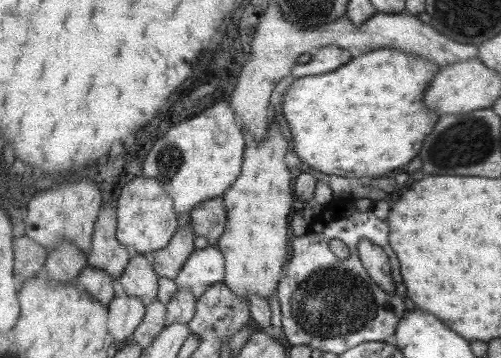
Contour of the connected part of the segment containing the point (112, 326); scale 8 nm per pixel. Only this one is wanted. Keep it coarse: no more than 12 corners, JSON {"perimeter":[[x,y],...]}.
{"perimeter":[[114,295],[109,332],[117,342],[131,336],[146,313],[137,297]]}

